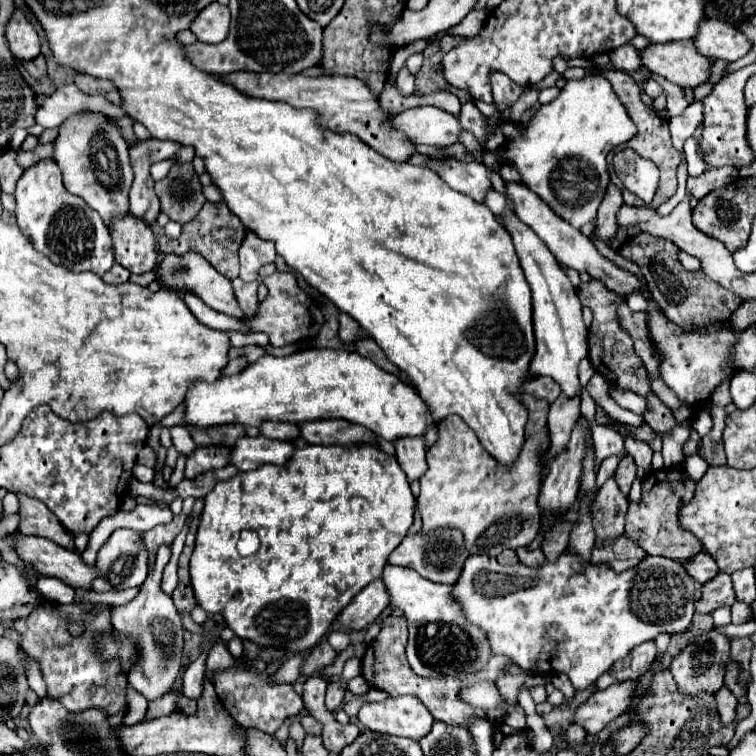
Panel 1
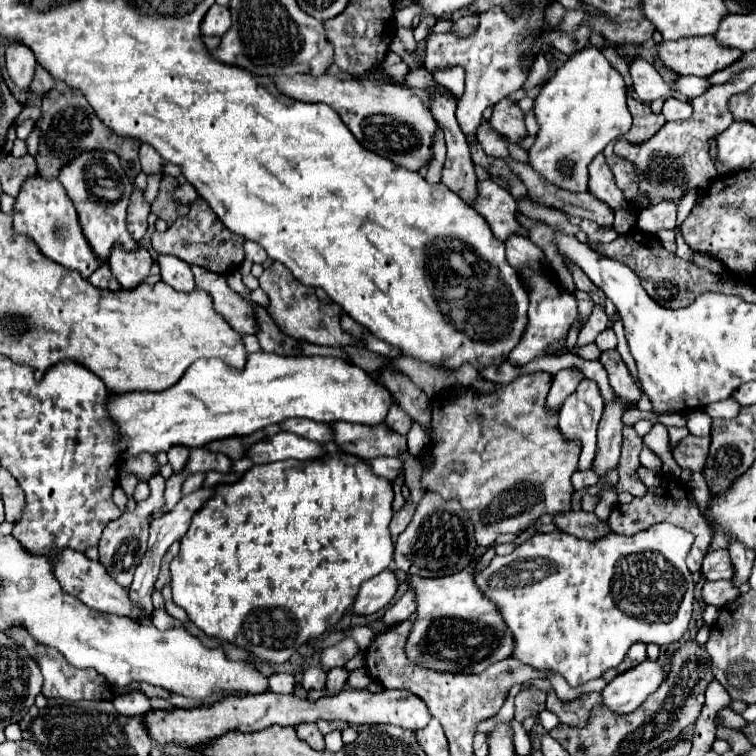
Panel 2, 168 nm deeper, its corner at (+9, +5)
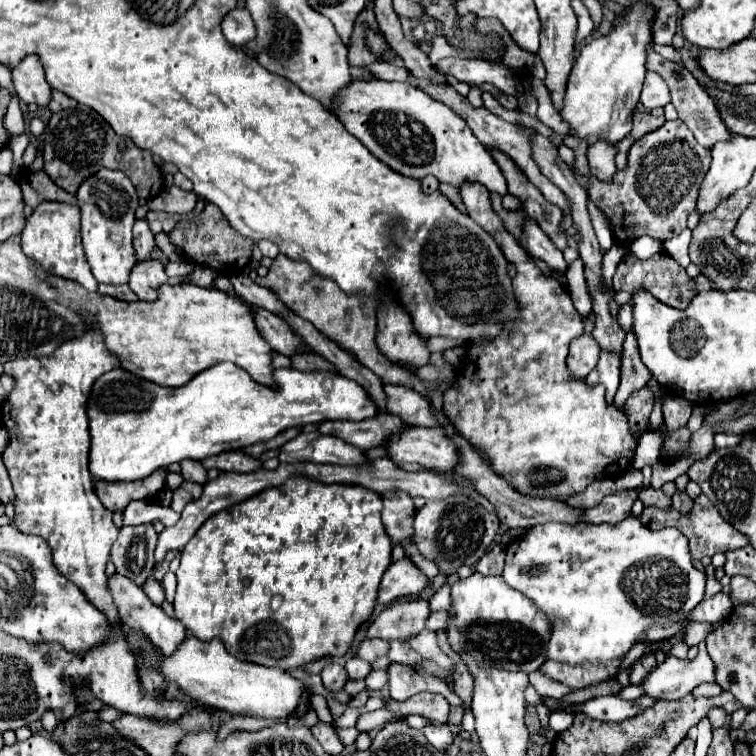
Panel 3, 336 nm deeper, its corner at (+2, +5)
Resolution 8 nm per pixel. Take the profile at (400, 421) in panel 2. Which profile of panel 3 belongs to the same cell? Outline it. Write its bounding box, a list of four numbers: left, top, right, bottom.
[384,384,438,426]

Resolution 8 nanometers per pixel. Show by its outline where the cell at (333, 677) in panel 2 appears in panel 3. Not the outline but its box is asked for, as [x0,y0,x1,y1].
[346,658,372,680]

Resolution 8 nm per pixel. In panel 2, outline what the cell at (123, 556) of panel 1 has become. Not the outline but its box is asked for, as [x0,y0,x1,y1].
[99,474,165,588]

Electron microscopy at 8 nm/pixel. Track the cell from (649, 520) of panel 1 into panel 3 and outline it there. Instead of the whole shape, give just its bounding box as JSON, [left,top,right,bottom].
[670,494,750,560]

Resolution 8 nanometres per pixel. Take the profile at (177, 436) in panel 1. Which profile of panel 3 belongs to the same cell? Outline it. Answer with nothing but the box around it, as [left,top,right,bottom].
[180,462,206,484]

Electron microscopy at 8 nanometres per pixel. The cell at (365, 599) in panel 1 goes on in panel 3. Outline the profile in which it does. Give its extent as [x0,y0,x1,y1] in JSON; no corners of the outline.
[378,558,430,604]

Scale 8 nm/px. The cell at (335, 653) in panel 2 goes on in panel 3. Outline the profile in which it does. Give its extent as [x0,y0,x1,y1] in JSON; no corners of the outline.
[356,638,388,662]

